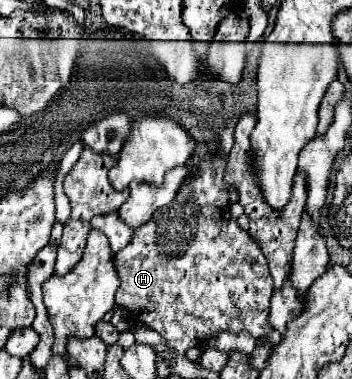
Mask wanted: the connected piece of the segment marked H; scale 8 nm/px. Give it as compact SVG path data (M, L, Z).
M221 148L207 152L197 174L181 184L173 202L157 210L147 224L135 230L131 242L115 254L115 266L121 280L115 298L117 306L133 314L137 322L159 332L165 344L177 354L185 354L189 348L199 346L203 340L225 330L233 334L249 332L255 338L267 336L273 330L267 320L273 278L257 242L253 242L229 214L229 184L223 180L225 158L227 156L221 156Z

